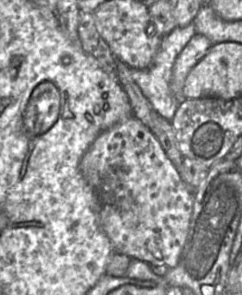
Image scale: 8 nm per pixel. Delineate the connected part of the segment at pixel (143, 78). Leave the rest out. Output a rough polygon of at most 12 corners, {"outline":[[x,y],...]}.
{"outline":[[194,23],[163,37],[152,63],[130,69],[153,108],[171,121],[174,62],[196,34]]}

